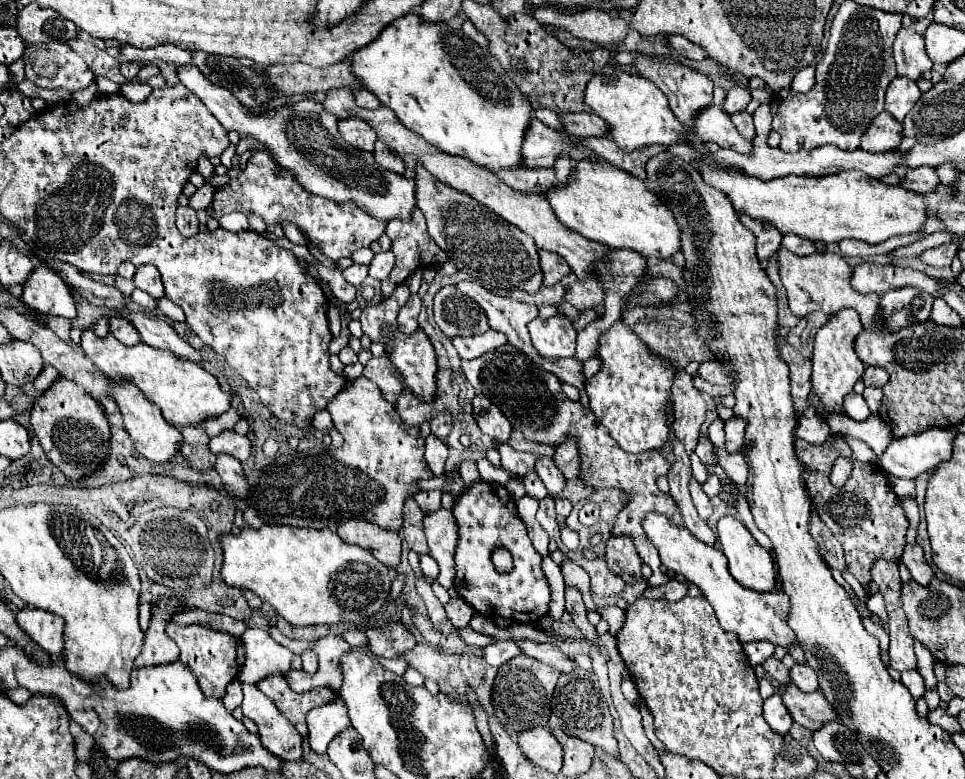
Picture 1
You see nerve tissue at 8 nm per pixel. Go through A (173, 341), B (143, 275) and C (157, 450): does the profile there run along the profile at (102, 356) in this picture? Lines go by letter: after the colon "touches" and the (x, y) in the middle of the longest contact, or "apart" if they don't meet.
A: touches (172, 353)
B: apart
C: touches (146, 398)

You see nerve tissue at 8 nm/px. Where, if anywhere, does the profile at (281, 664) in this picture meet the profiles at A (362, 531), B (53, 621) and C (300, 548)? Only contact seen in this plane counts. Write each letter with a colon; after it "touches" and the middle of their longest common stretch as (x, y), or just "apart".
A: apart
B: apart
C: apart

